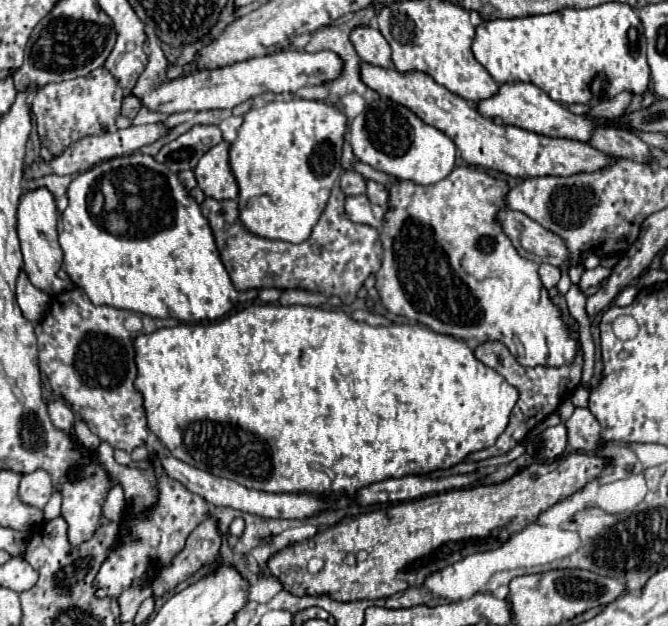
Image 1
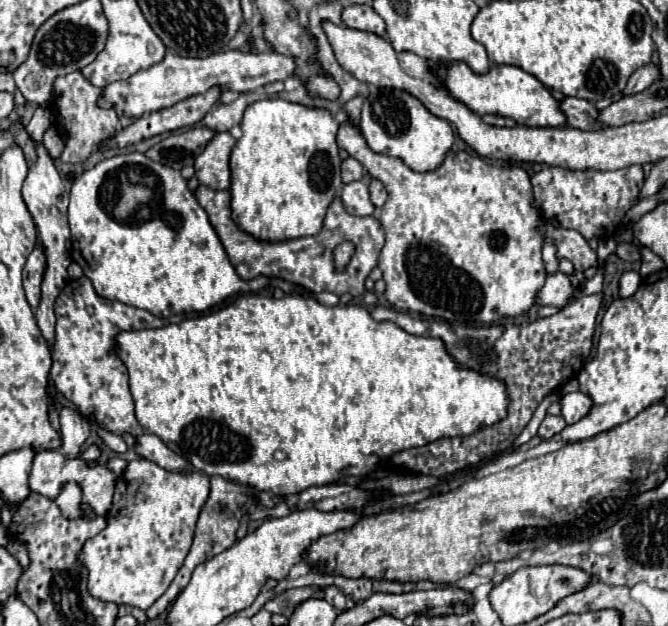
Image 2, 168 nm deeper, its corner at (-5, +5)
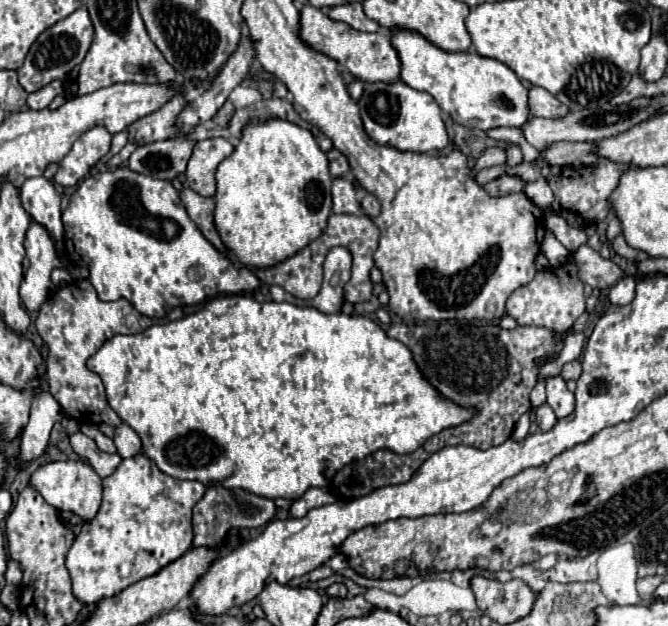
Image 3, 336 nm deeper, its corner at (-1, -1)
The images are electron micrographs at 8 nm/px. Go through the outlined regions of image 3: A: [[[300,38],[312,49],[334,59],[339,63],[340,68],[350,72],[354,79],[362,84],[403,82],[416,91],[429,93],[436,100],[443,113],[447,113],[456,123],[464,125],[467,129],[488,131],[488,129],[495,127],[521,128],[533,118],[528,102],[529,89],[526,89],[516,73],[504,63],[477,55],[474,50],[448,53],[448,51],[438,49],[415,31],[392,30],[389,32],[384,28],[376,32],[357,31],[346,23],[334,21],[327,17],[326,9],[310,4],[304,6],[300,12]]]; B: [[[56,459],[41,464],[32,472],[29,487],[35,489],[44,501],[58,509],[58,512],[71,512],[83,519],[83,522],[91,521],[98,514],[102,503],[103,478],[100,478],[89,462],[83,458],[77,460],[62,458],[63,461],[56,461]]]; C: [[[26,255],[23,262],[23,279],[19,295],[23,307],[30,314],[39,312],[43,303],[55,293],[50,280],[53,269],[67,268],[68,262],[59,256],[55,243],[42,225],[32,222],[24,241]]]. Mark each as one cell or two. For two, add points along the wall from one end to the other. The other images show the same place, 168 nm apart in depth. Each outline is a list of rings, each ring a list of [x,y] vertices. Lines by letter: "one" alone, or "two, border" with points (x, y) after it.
A: two, border (391, 32), (391, 44), (401, 62), (401, 70), (399, 72), (401, 81)
B: one
C: one

